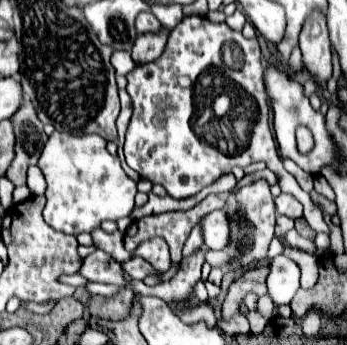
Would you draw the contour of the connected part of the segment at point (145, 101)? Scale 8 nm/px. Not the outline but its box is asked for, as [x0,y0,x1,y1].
[124,17,330,235]

